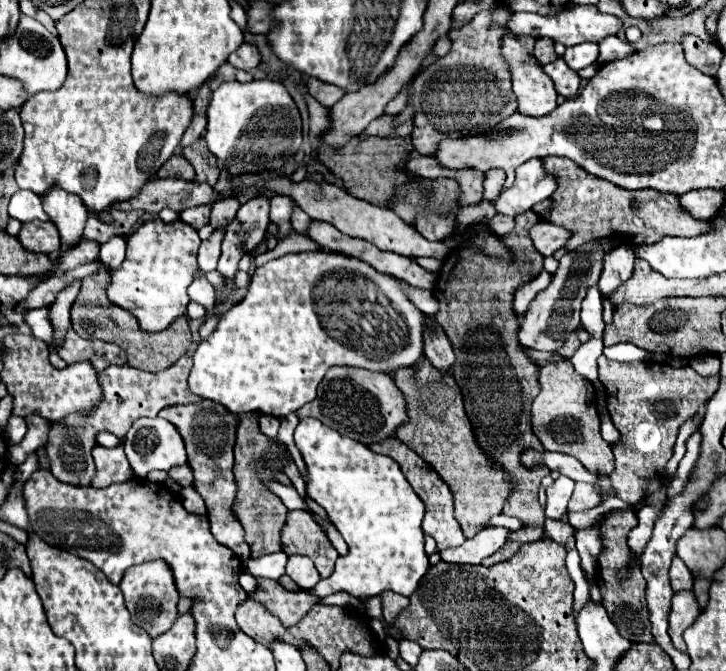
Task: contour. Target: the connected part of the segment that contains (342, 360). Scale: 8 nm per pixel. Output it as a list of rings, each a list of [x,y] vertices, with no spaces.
[[[310,250],[310,252],[298,252],[298,254],[286,254],[282,258],[270,260],[268,264],[260,266],[254,270],[248,292],[244,296],[242,302],[238,302],[236,306],[232,306],[230,310],[226,310],[222,314],[222,320],[216,328],[216,332],[200,342],[198,350],[194,352],[194,366],[188,378],[188,386],[194,394],[214,400],[218,404],[222,404],[224,408],[228,408],[234,414],[240,412],[258,412],[258,414],[266,414],[266,416],[286,416],[294,410],[298,410],[302,404],[310,402],[316,398],[316,388],[322,382],[324,374],[328,368],[332,366],[354,366],[354,368],[366,368],[372,372],[384,372],[388,376],[394,376],[394,372],[398,368],[414,368],[418,364],[418,360],[424,354],[424,334],[432,332],[434,328],[430,324],[426,324],[426,314],[420,312],[406,296],[406,292],[402,290],[402,286],[398,284],[398,280],[390,274],[382,274],[378,270],[374,270],[370,264],[346,256],[346,254],[336,254],[336,252],[324,252],[324,250]]]

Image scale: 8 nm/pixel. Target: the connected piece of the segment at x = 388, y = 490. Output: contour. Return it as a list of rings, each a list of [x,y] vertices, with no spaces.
[[[312,418],[300,419],[294,444],[308,470],[306,496],[326,510],[328,520],[348,544],[348,554],[338,556],[332,576],[308,592],[318,598],[346,592],[358,600],[386,590],[410,596],[428,572],[430,562],[424,554],[424,532],[420,528],[424,504],[400,474],[398,464]]]

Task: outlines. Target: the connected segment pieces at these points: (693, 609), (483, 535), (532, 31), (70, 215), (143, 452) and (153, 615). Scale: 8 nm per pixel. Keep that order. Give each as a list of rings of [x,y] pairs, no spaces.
[[[676,592],[672,598],[672,610],[670,610],[670,638],[674,646],[680,652],[686,652],[686,644],[682,640],[682,632],[698,618],[700,606],[696,602],[696,596],[688,592]]]
[[[488,526],[480,530],[474,538],[466,540],[462,546],[446,548],[444,552],[440,552],[440,558],[450,564],[480,564],[486,556],[498,552],[508,540],[508,536],[510,536],[510,530]]]
[[[566,6],[566,10],[560,10],[548,18],[542,18],[539,14],[516,12],[508,18],[508,28],[515,35],[530,35],[534,38],[550,36],[564,46],[574,46],[582,42],[600,42],[604,40],[604,36],[616,34],[620,30],[620,20],[610,14],[602,14],[596,6]]]
[[[52,188],[52,192],[42,198],[42,202],[44,212],[60,232],[60,252],[76,246],[84,234],[84,224],[88,218],[88,212],[84,204],[80,204],[80,198],[64,192],[62,188]]]
[[[160,416],[138,418],[124,438],[124,450],[126,450],[126,458],[128,458],[134,474],[140,478],[146,478],[146,474],[152,470],[166,470],[168,472],[174,466],[186,464],[186,450],[184,450],[182,436],[168,420],[164,420]]]
[[[162,560],[156,562],[144,562],[138,566],[128,568],[128,572],[124,574],[122,582],[120,582],[120,590],[124,594],[126,600],[126,608],[132,616],[132,622],[140,628],[144,628],[150,638],[160,636],[162,632],[170,630],[174,620],[176,620],[176,602],[178,602],[178,592],[172,580],[172,570],[168,570],[168,566]]]

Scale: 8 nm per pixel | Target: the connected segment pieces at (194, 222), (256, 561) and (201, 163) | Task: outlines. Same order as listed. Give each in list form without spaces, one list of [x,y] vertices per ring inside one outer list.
[[[204,204],[204,206],[196,206],[196,208],[188,208],[184,212],[180,212],[178,216],[182,222],[190,224],[194,230],[200,230],[202,226],[208,224],[208,218],[210,218],[210,206]]]
[[[276,552],[276,554],[266,554],[260,558],[250,558],[246,562],[248,572],[254,578],[270,578],[270,580],[278,580],[280,576],[284,576],[284,568],[286,568],[286,554],[284,552]]]
[[[204,138],[196,140],[192,146],[184,148],[184,158],[194,166],[196,170],[196,180],[198,182],[206,182],[210,186],[216,184],[218,180],[218,174],[220,174],[220,168],[218,168],[218,160],[208,152],[206,144],[204,144]]]

